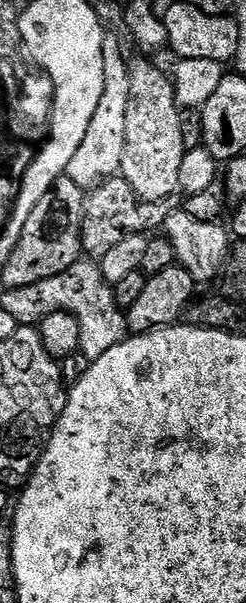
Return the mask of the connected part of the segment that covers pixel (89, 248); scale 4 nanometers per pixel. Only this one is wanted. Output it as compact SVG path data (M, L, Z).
M120 174L95 185L85 202L85 221L82 224L82 249L94 260L100 260L113 247L132 233L146 234L148 230L162 228L168 217L179 211L177 195L162 200L143 201L132 190L131 184Z

